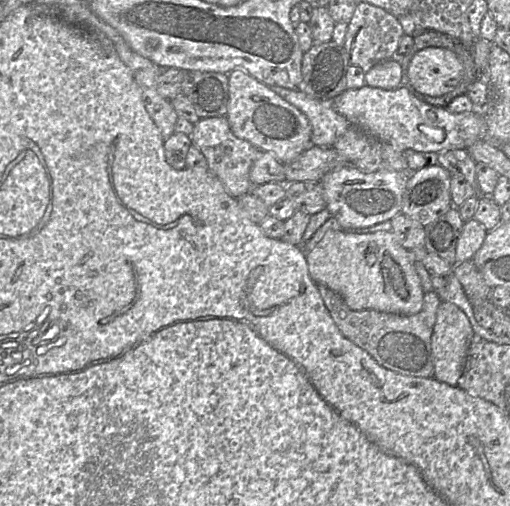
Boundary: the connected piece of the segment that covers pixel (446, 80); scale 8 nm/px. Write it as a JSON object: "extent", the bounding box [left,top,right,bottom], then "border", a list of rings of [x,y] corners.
{"extent":[408,47,464,97],"border":[[[430,47],[410,54],[408,78],[419,93],[432,97],[443,96],[462,79],[464,64],[451,50]]]}

